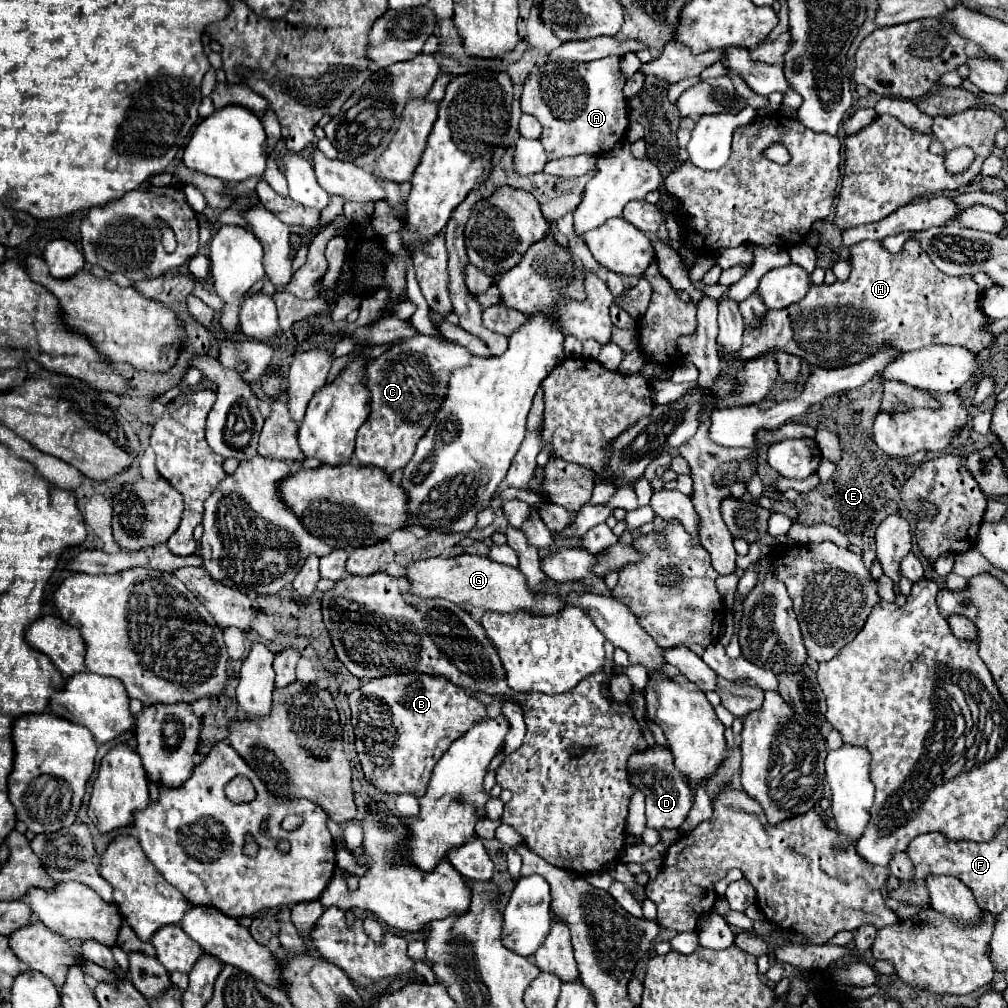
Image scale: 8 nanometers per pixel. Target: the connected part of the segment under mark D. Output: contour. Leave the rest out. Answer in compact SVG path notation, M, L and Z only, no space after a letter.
M650 747L642 753L634 753L628 759L628 771L630 771L630 781L632 785L642 791L646 795L645 799L645 815L646 825L652 829L678 829L690 807L692 807L692 797L694 791L688 787L686 779L680 775L680 771L674 767L674 757L670 753L670 749L664 747Z

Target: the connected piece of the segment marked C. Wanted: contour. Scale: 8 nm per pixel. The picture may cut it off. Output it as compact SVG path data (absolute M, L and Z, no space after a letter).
M428 335L402 339L380 359L366 367L366 379L372 393L370 417L357 432L354 454L360 465L374 465L386 473L402 469L416 449L416 443L428 431L440 401L448 389L448 373L470 363L470 351L458 343L442 343Z

